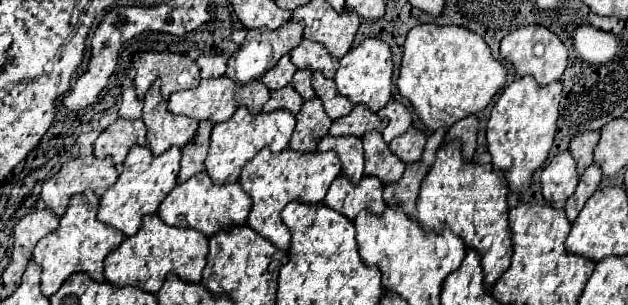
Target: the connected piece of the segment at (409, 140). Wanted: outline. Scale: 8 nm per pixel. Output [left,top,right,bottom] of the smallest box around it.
[389,128,425,164]

